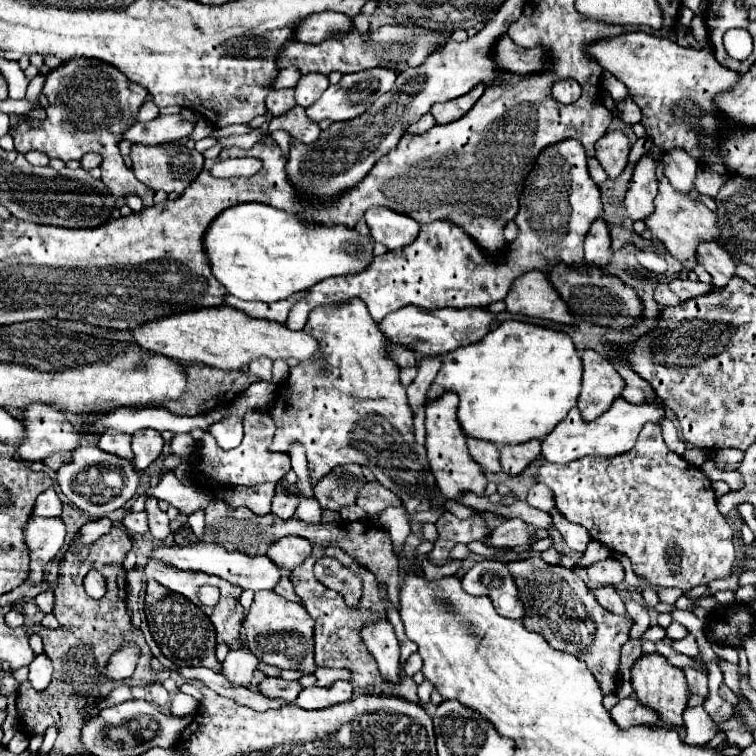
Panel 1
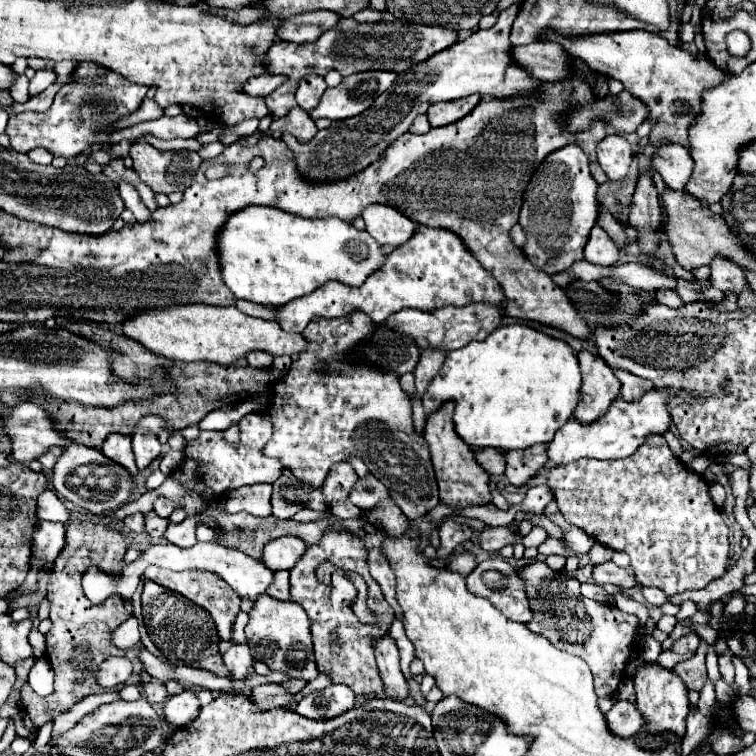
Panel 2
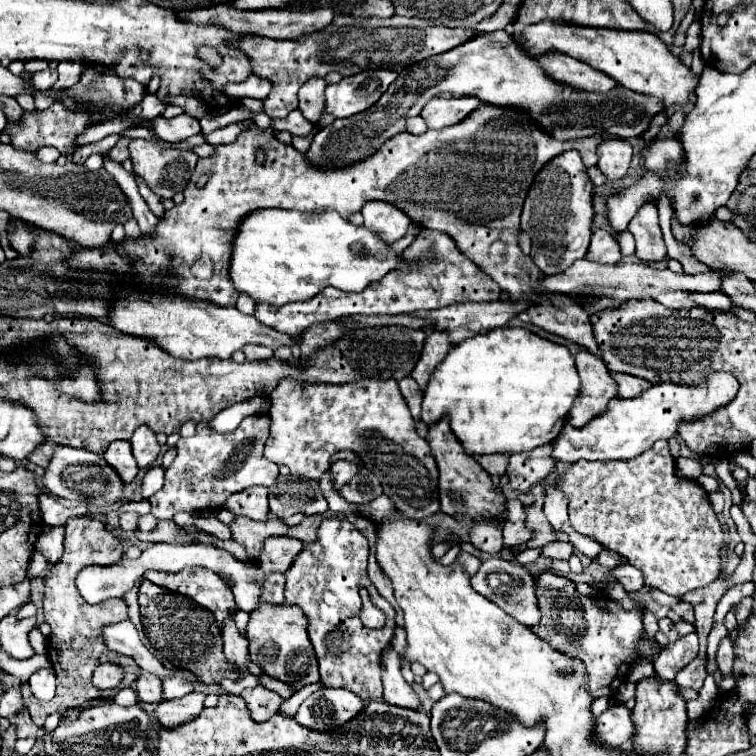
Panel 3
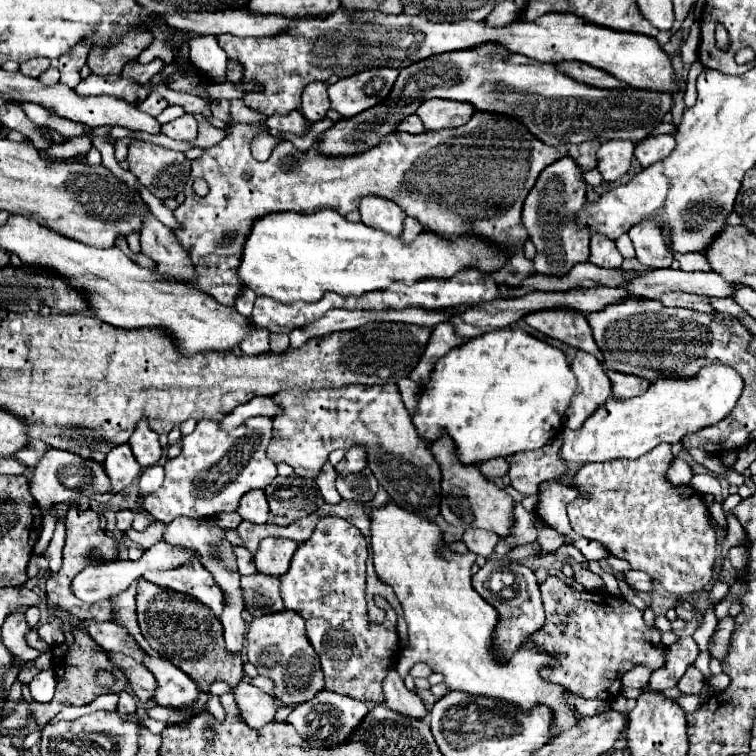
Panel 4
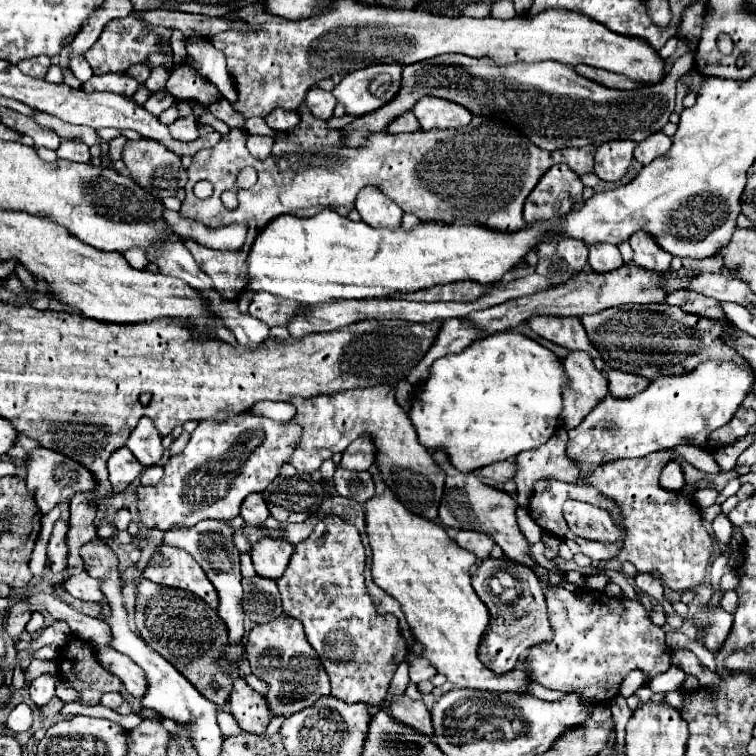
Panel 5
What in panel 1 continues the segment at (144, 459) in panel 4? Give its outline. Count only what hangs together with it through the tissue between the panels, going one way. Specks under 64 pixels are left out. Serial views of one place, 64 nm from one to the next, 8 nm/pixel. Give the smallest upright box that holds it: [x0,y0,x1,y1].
[132,430,164,472]

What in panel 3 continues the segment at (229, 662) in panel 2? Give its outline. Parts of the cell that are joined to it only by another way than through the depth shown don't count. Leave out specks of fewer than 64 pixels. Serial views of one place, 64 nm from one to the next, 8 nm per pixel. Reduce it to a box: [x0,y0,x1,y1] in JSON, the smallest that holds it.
[222,614,248,670]

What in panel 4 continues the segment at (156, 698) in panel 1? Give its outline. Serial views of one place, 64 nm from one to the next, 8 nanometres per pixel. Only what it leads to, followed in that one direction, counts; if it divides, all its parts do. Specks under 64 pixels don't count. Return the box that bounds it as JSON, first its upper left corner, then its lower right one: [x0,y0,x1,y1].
[108,652,156,702]

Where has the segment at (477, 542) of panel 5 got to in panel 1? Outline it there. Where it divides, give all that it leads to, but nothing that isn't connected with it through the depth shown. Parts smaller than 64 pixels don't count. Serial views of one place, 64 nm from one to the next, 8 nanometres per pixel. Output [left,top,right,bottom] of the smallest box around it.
[484,518,536,548]

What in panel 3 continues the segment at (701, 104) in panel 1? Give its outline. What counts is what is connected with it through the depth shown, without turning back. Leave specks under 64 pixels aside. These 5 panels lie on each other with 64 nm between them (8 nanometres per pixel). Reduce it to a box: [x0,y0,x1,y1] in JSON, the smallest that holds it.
[520,20,698,132]

